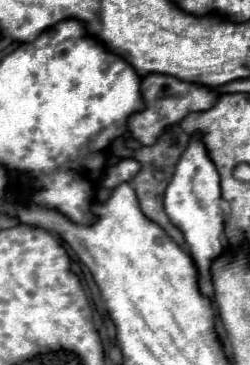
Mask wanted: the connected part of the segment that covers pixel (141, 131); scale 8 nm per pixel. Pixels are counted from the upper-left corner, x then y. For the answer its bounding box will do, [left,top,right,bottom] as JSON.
[129,73,219,145]

